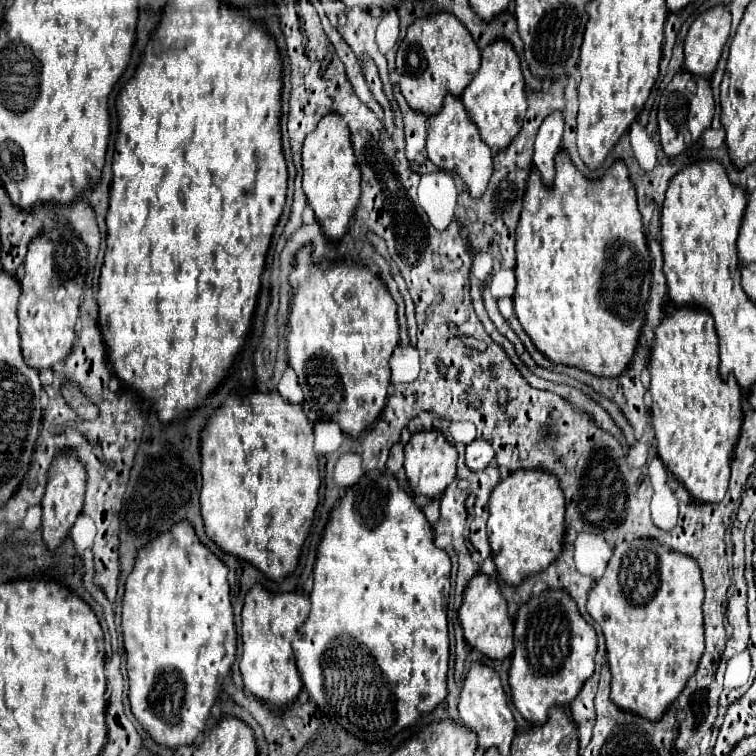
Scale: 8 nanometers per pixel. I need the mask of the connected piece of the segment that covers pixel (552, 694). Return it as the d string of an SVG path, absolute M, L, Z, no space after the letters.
M545 591L539 597L531 597L529 603L525 603L519 609L515 619L515 651L511 655L511 669L509 669L513 705L531 725L547 723L549 709L553 705L569 705L583 689L583 683L593 675L595 653L597 653L595 629L581 617L575 601L565 591Z

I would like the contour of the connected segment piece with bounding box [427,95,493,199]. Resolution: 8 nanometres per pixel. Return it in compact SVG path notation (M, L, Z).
M447 95L441 113L429 117L427 155L439 169L457 173L469 189L471 199L479 199L483 195L493 173L493 151L487 147L487 143L483 143L483 139L479 139L479 131L475 123L471 123L461 99Z

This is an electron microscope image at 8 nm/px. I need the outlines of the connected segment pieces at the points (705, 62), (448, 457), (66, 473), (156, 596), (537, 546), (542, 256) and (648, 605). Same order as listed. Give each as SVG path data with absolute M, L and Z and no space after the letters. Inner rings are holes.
M717 5L699 15L685 39L685 67L691 75L711 77L729 39L731 13Z
M437 429L413 433L409 443L405 445L405 473L415 495L439 499L457 477L457 451Z
M61 453L51 471L49 471L49 483L47 491L43 497L43 517L41 517L41 527L43 527L43 541L49 551L57 549L65 537L69 535L69 529L73 527L75 519L79 517L83 509L83 495L85 495L85 469L79 463L79 459L73 453Z
M177 523L167 533L155 537L145 551L137 555L135 567L131 575L127 577L125 585L125 597L123 597L123 639L125 639L125 651L127 651L127 671L129 671L129 701L131 701L131 713L141 723L141 727L151 735L151 739L165 747L181 747L181 745L193 745L197 735L201 735L209 723L211 707L215 705L215 699L221 691L221 685L225 677L231 675L231 665L235 661L237 651L237 633L233 623L233 605L229 597L229 583L227 583L227 567L199 541L193 527L189 523Z
M517 469L507 479L499 481L491 493L489 501L489 543L491 557L495 561L499 577L507 585L519 585L525 577L545 571L563 549L563 533L565 533L565 497L557 483L557 477L543 469Z
M559 151L557 159L555 159L555 187L545 187L543 181L539 179L537 171L531 171L529 181L527 181L527 195L523 201L523 211L521 211L521 219L519 219L519 227L517 227L517 289L515 289L515 313L517 319L523 327L523 331L531 337L531 341L535 343L537 351L543 353L545 357L549 357L553 363L561 363L561 365L569 365L569 367L577 367L583 369L591 375L597 377L619 377L631 363L631 357L635 353L635 347L639 343L639 335L641 335L641 327L645 325L645 313L647 313L647 301L649 301L649 287L651 287L651 257L649 257L649 247L645 241L645 233L643 233L643 223L641 223L641 213L637 209L637 197L635 197L635 187L629 181L629 173L627 173L627 165L623 161L615 161L609 171L605 173L605 177L597 179L597 181L589 181L585 179L577 167L571 163L569 155L565 151Z
M651 539L623 541L615 547L605 575L591 587L587 611L601 625L607 641L607 661L613 675L613 703L649 721L659 721L667 707L681 695L687 679L697 671L705 649L703 637L703 579L695 559L661 547Z

